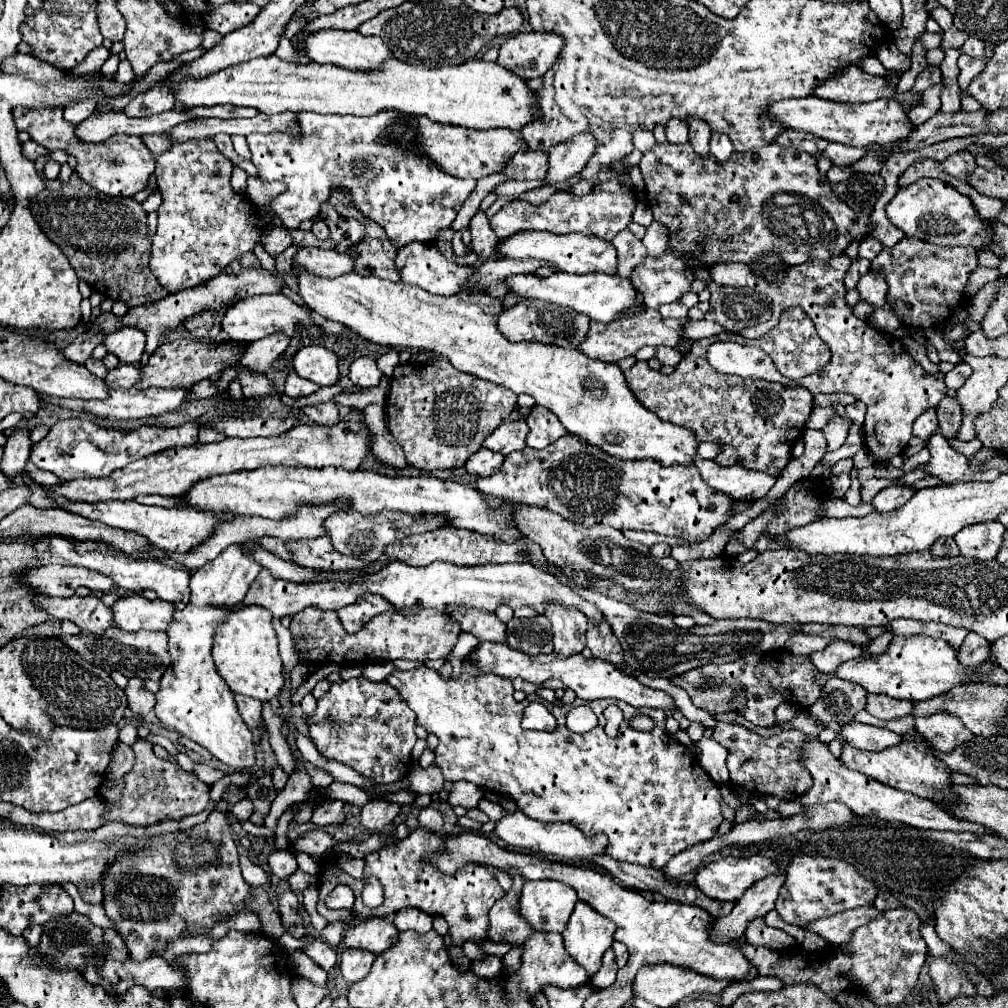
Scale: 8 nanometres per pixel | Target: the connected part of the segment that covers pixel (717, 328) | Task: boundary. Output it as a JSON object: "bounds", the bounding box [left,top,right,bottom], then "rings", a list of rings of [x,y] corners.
{"bounds":[684,320,724,340],"rings":[[[690,320],[688,326],[684,328],[684,334],[690,340],[700,340],[700,338],[708,338],[708,336],[720,336],[720,334],[724,334],[724,328],[720,324],[708,322],[708,320],[698,320],[698,322]]]}

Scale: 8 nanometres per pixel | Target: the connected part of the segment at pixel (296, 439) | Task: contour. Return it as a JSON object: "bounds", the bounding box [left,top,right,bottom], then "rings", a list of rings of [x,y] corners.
{"bounds":[56,422,370,502],"rings":[[[338,422],[336,426],[300,424],[282,436],[270,438],[226,438],[218,444],[196,444],[176,446],[150,454],[142,460],[128,464],[126,468],[114,470],[106,478],[84,478],[64,482],[56,488],[60,496],[74,502],[100,502],[100,500],[132,500],[138,494],[160,494],[160,496],[182,496],[198,480],[214,474],[232,474],[242,470],[256,470],[264,466],[304,466],[304,468],[346,468],[356,470],[370,450],[370,436],[364,422]]]}

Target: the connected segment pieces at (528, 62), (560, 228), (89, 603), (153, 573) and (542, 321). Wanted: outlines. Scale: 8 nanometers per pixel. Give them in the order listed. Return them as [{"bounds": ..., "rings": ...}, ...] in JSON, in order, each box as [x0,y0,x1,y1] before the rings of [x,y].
[{"bounds":[498,32,564,80],"rings":[[[520,32],[500,46],[498,64],[526,80],[540,78],[554,66],[562,46],[564,38],[560,34]]]},{"bounds":[490,180,636,240],"rings":[[[606,180],[606,182],[598,182],[594,190],[586,196],[572,196],[572,194],[556,192],[550,196],[548,202],[540,206],[534,206],[524,200],[512,200],[494,214],[494,218],[490,220],[490,226],[496,232],[498,240],[506,240],[514,236],[516,232],[524,232],[524,230],[552,232],[552,234],[580,232],[580,234],[612,240],[620,230],[624,230],[632,222],[634,208],[636,208],[634,192],[624,182]]]},{"bounds":[36,596,114,636],"rings":[[[70,596],[70,598],[42,598],[36,600],[40,608],[44,608],[54,620],[70,620],[80,630],[88,630],[96,636],[102,636],[108,628],[114,626],[112,608],[104,606],[100,596]]]},{"bounds":[48,536,190,602],"rings":[[[54,536],[52,542],[50,542],[50,550],[48,554],[52,556],[58,556],[62,558],[64,562],[68,564],[74,564],[74,566],[84,566],[84,568],[90,568],[90,570],[96,570],[108,578],[114,580],[116,586],[124,588],[124,590],[130,590],[130,592],[142,592],[142,590],[154,590],[158,594],[160,600],[168,600],[168,602],[188,602],[190,600],[190,572],[182,570],[182,568],[172,568],[172,566],[166,566],[166,564],[160,564],[160,562],[152,562],[148,560],[146,564],[126,564],[126,560],[122,560],[122,556],[114,556],[114,552],[108,552],[108,554],[102,554],[102,552],[76,552],[74,544],[70,544],[66,538],[62,536]]]},{"bounds":[498,300,590,350],"rings":[[[522,300],[518,306],[504,310],[500,314],[498,330],[510,342],[534,342],[536,340],[542,344],[556,344],[562,348],[578,350],[580,342],[586,338],[586,334],[590,330],[590,318],[574,312],[572,308],[550,304],[546,300]]]}]

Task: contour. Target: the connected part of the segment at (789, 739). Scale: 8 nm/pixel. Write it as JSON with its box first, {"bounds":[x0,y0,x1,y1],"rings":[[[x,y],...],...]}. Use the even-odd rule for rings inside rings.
{"bounds":[714,722,810,800],"rings":[[[718,722],[714,728],[714,740],[720,742],[728,750],[728,770],[730,782],[734,788],[744,788],[750,792],[762,792],[762,796],[778,796],[782,800],[800,798],[810,786],[810,772],[800,764],[802,758],[802,742],[806,742],[806,734],[800,730],[784,730],[778,736],[762,738],[752,730],[746,730],[738,724]]]}

